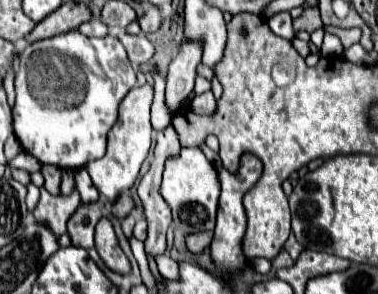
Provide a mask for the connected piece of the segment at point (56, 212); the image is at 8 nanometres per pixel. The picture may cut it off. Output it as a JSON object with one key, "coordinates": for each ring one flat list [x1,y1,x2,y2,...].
{"coordinates":[[41,188,41,198,39,204,33,212,33,218,37,222,47,224,53,234,61,236,65,232,65,224,71,218,71,214,79,208,79,194,77,190,71,196,53,196,45,188]]}

